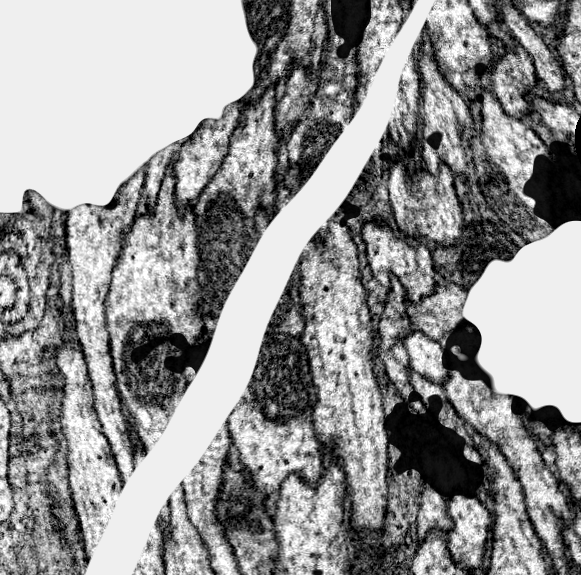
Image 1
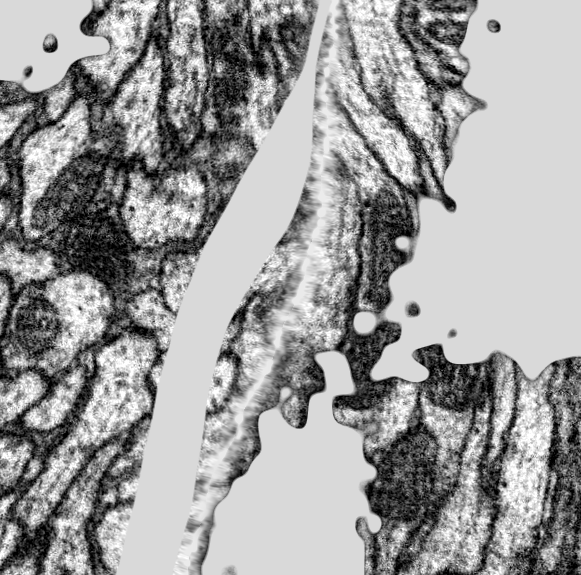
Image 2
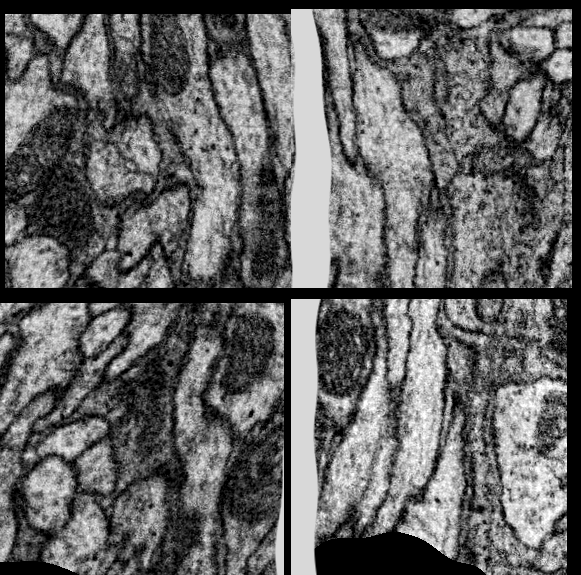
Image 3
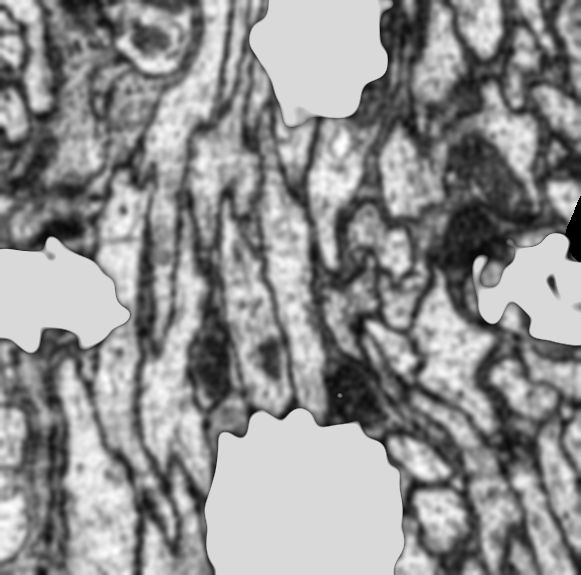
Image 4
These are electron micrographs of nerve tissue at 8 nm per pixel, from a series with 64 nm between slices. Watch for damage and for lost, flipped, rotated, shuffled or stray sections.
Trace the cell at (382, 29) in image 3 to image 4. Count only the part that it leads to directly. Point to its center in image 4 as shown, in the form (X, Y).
(152, 23)

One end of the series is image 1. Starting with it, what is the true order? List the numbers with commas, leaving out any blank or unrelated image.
1, 2, 3, 4

